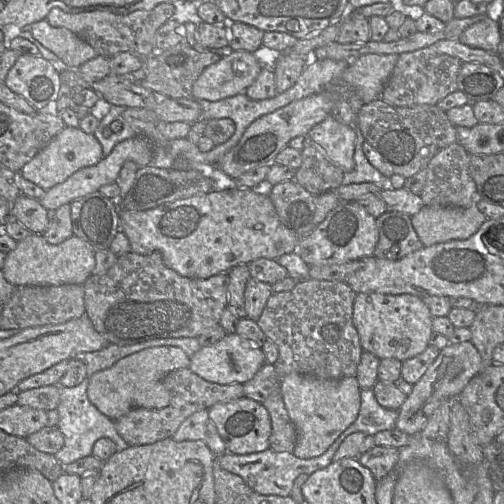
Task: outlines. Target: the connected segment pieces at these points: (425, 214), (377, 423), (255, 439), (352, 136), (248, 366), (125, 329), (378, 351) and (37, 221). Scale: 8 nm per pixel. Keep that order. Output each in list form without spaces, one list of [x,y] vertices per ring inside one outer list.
[[[424,205],[421,210],[411,216],[412,225],[424,246],[432,246],[451,240],[465,240],[475,234],[487,220],[476,206],[470,207],[436,207]]]
[[[361,389],[361,407],[357,419],[345,430],[347,437],[354,432],[375,436],[378,432],[396,428],[399,410],[381,406],[372,389]]]
[[[242,397],[235,401],[214,404],[208,409],[208,415],[223,439],[227,452],[250,454],[270,448],[271,418],[262,403]]]
[[[330,115],[315,125],[307,137],[344,173],[354,170],[356,132],[353,126],[343,124]]]
[[[237,333],[227,334],[218,342],[202,347],[191,358],[189,368],[201,378],[218,384],[245,384],[266,363],[261,347]]]
[[[130,251],[119,256],[105,274],[92,274],[85,281],[85,315],[108,344],[124,346],[154,339],[199,337],[220,322],[222,313],[228,306],[228,282],[227,273],[207,279],[184,277],[165,266],[158,253],[142,255]]]
[[[357,293],[353,306],[353,324],[363,350],[378,358],[405,361],[429,346],[433,316],[422,298],[412,294]]]
[[[21,194],[15,201],[13,216],[32,234],[43,234],[49,227],[54,211],[46,210],[38,199]]]

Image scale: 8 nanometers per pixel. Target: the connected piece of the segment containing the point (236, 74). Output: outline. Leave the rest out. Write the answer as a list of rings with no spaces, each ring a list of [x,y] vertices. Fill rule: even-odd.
[[[226,50],[220,59],[205,68],[192,87],[191,98],[197,101],[217,101],[245,93],[262,70],[260,58],[248,51]]]

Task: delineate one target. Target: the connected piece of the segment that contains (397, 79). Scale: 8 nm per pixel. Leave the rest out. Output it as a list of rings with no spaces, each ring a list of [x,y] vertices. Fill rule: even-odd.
[[[431,47],[402,53],[384,87],[382,99],[398,107],[437,105],[439,101],[458,89],[457,76],[461,65],[462,62],[458,58],[440,53]]]

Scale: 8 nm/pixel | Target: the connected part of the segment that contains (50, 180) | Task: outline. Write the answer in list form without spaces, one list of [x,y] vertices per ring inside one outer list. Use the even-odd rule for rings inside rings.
[[[66,126],[40,152],[38,152],[28,163],[26,163],[19,173],[25,179],[33,182],[42,189],[47,190],[64,182],[79,169],[97,164],[102,158],[102,146],[93,134],[85,133],[79,127]]]

